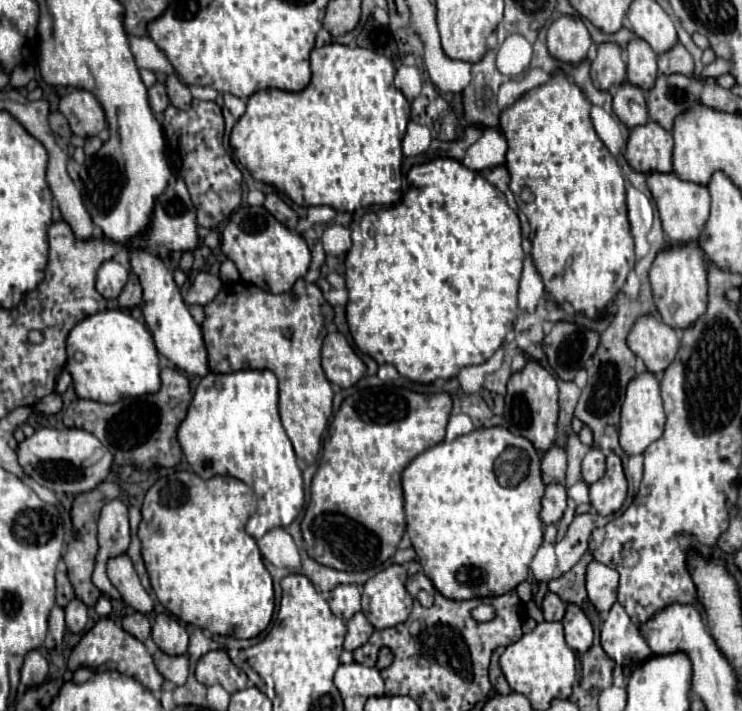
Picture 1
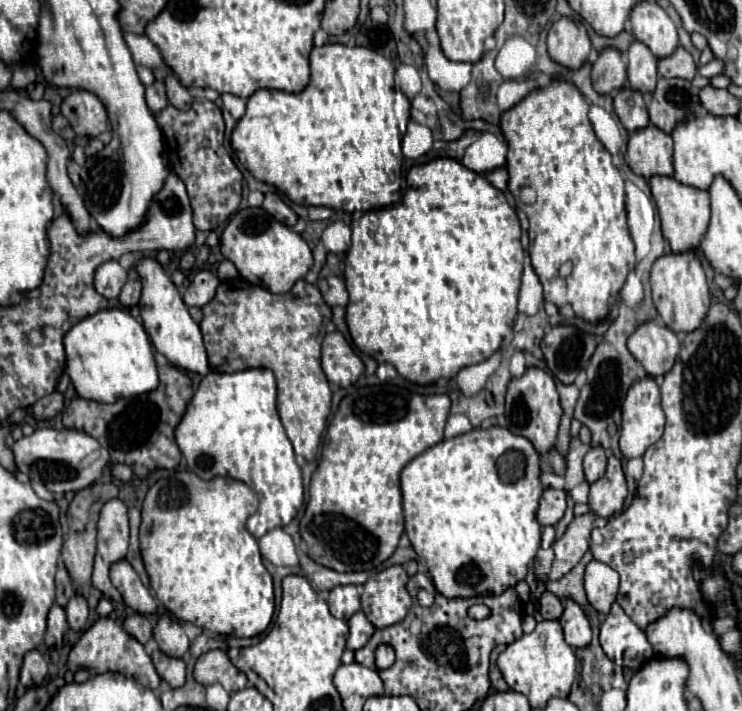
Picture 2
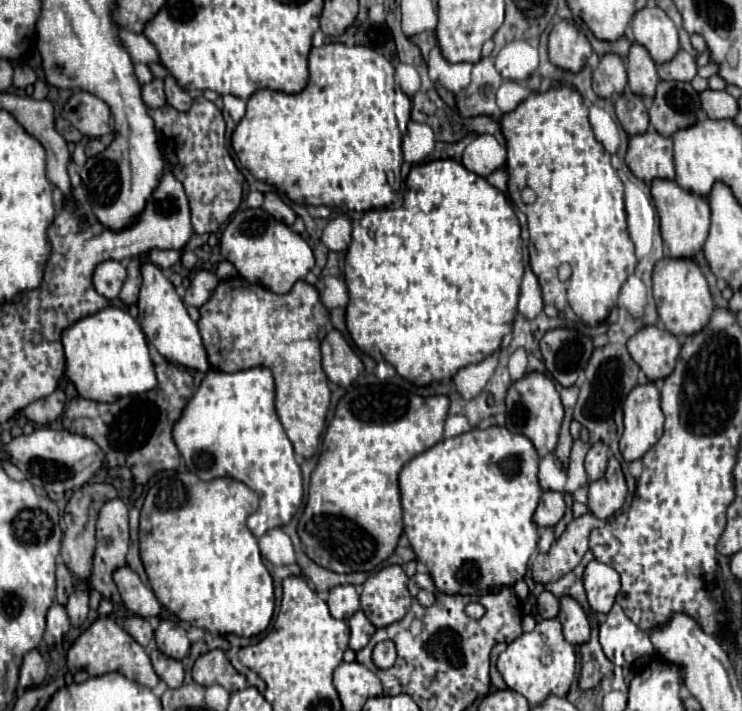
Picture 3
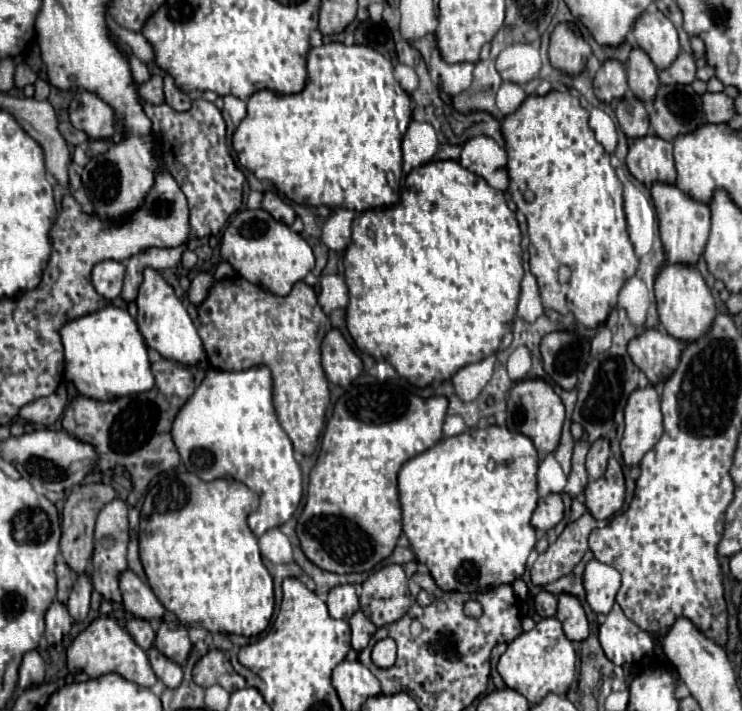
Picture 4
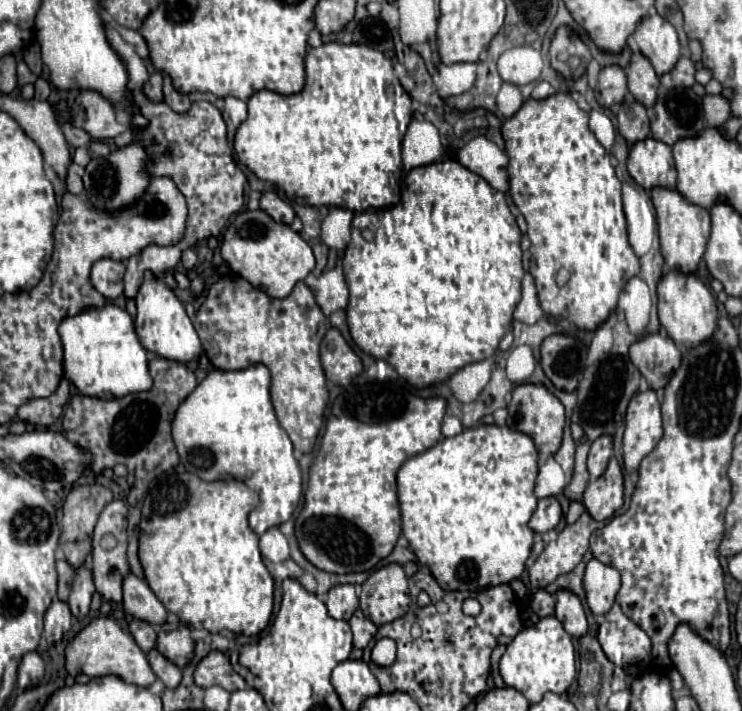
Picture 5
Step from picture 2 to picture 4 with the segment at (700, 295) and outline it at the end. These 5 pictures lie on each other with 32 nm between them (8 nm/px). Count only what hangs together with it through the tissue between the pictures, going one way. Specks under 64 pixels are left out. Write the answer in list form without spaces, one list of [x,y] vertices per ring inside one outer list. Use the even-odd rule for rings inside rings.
[[[666,264],[656,278],[654,292],[656,292],[660,324],[676,340],[696,342],[696,338],[700,338],[700,334],[704,334],[704,330],[712,326],[712,318],[716,318],[718,314],[712,292],[696,268],[686,268],[680,264]]]

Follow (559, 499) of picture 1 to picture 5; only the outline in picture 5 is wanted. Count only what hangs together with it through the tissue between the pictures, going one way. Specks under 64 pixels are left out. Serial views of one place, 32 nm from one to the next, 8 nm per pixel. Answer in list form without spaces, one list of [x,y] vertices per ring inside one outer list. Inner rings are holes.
[[[544,498],[544,500],[538,500],[538,506],[536,506],[528,526],[538,534],[546,534],[546,532],[556,528],[560,518],[562,518],[562,508],[560,508],[558,500],[556,498]]]

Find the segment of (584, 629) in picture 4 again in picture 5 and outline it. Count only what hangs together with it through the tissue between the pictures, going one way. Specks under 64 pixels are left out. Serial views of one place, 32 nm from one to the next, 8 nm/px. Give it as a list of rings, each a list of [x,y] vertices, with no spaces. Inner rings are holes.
[[[558,590],[554,598],[556,598],[554,616],[562,620],[566,632],[574,638],[584,636],[588,624],[586,624],[586,614],[580,598],[576,598],[576,594],[568,594],[568,590]]]

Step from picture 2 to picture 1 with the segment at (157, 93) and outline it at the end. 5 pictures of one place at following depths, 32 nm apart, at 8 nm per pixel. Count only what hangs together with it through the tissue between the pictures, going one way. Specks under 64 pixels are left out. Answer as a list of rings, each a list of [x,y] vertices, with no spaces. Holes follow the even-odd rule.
[[[156,82],[154,86],[148,88],[148,102],[150,102],[150,108],[154,110],[154,114],[160,118],[160,114],[164,112],[164,108],[170,104],[170,100],[168,100],[168,96],[166,96],[164,84]]]

